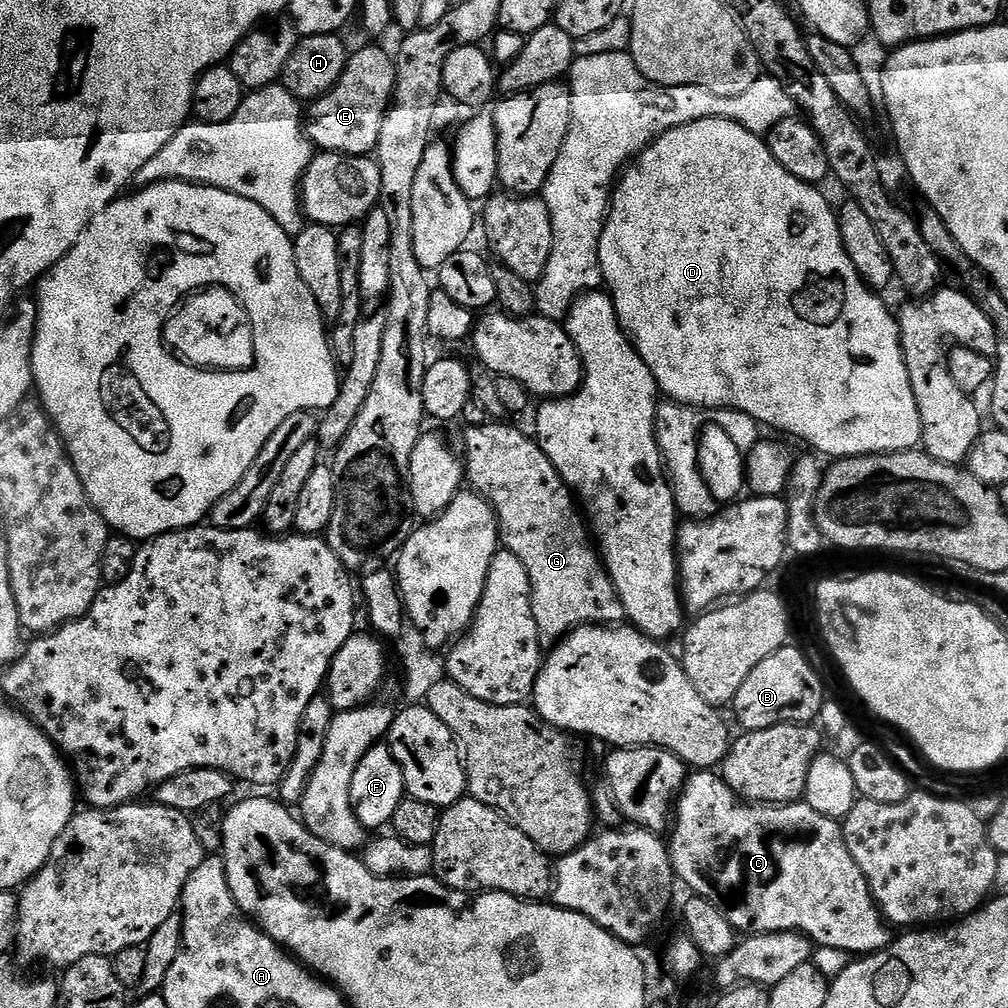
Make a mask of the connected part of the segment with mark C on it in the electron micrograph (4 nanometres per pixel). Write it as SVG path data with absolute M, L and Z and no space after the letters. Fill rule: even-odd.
M696 770L687 777L686 783L674 805L674 827L671 829L672 841L668 840L666 849L668 859L672 861L672 871L675 879L684 884L689 884L691 890L697 896L711 897L712 888L716 896L724 900L726 917L737 933L748 936L769 936L775 932L799 932L801 936L807 936L813 945L821 948L833 948L845 954L855 954L863 958L878 952L883 952L889 947L888 932L890 928L882 919L875 901L868 890L866 882L854 858L850 858L850 852L846 850L843 840L840 838L841 825L834 820L826 820L820 817L807 802L797 802L785 806L753 806L747 802L741 802L740 798L724 783L723 779L712 770Z

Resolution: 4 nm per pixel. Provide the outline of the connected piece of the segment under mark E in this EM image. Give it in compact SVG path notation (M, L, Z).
M360 48L357 52L353 51L348 57L348 65L342 70L342 78L338 78L338 82L329 90L328 95L324 96L321 100L315 101L315 103L309 107L312 108L309 112L307 109L306 135L308 139L312 141L313 145L315 145L320 152L337 152L340 156L368 156L369 154L375 153L378 134L382 134L382 122L384 121L384 117L388 115L388 106L392 103L392 92L394 89L396 89L396 66L393 57L389 55L389 53L387 56L380 48Z

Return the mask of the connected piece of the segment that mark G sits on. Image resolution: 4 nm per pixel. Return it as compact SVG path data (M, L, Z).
M489 422L480 428L465 427L463 431L464 452L462 451L462 463L467 483L470 485L471 491L479 494L489 504L492 511L495 512L500 534L500 544L503 545L507 552L514 554L514 558L518 558L518 562L522 562L522 566L526 566L526 574L530 578L530 586L532 587L534 622L540 631L541 645L555 646L569 632L575 632L577 628L585 626L623 625L626 617L622 602L618 598L618 590L614 586L612 579L608 576L608 572L604 569L604 561L600 559L600 553L594 543L593 537L590 535L589 529L586 527L586 520L582 515L581 509L578 507L577 497L574 495L572 489L569 488L568 483L558 474L558 470L554 470L550 458L546 458L546 454L540 449L539 443L529 433L528 437L526 433L519 432L516 428L511 428L508 422Z

